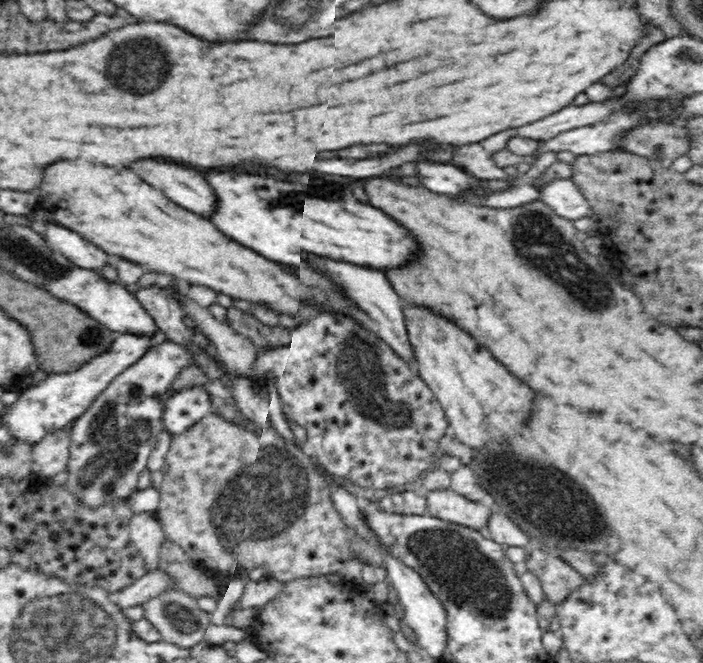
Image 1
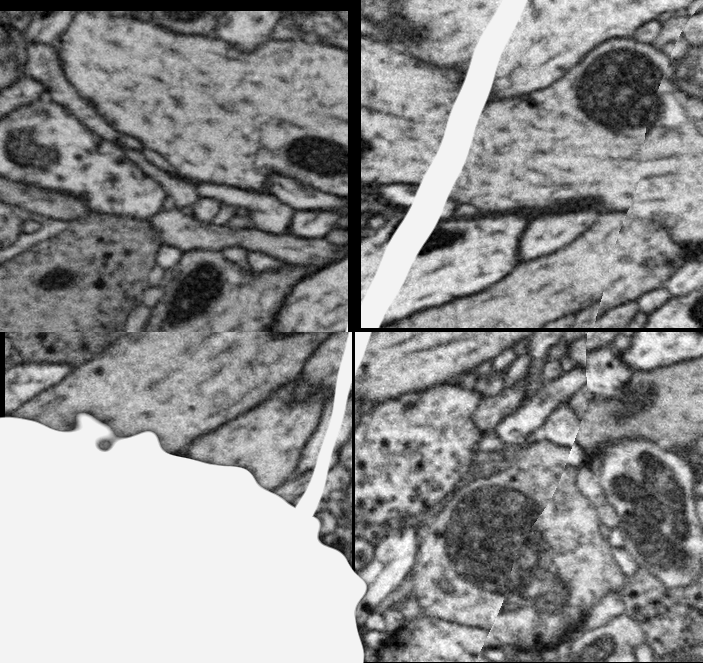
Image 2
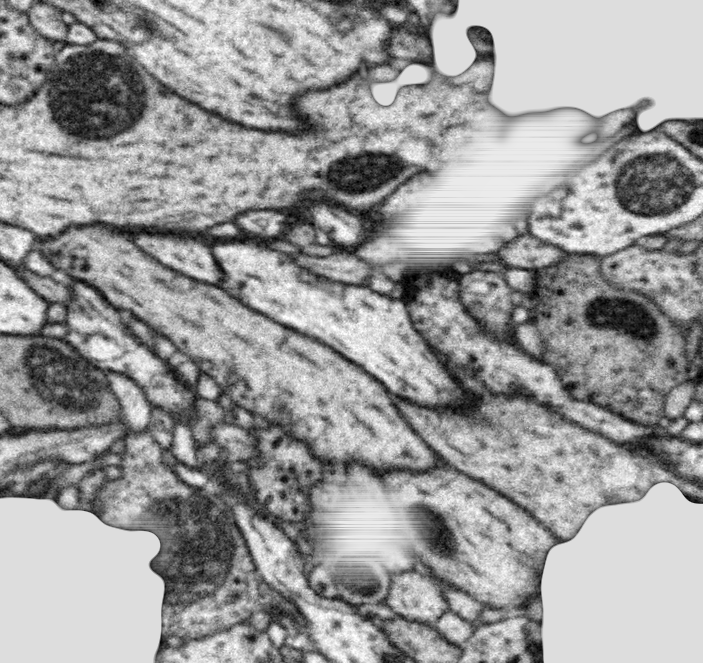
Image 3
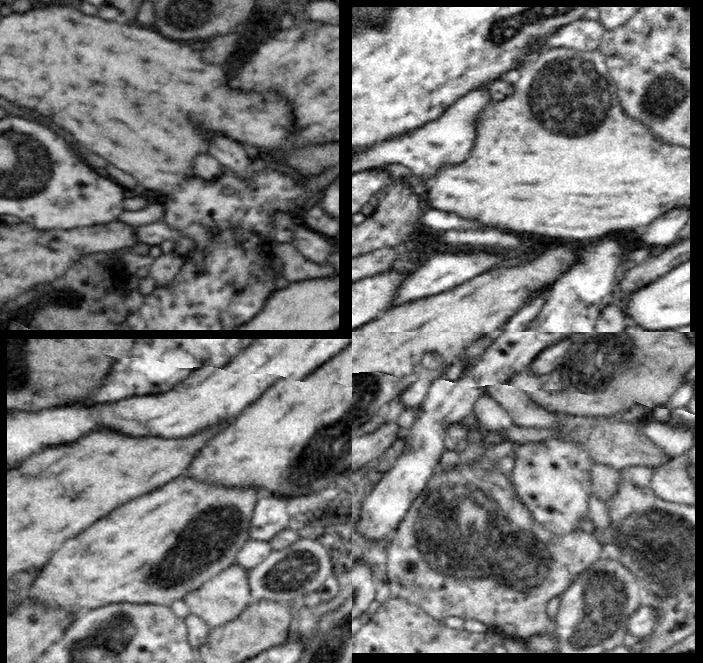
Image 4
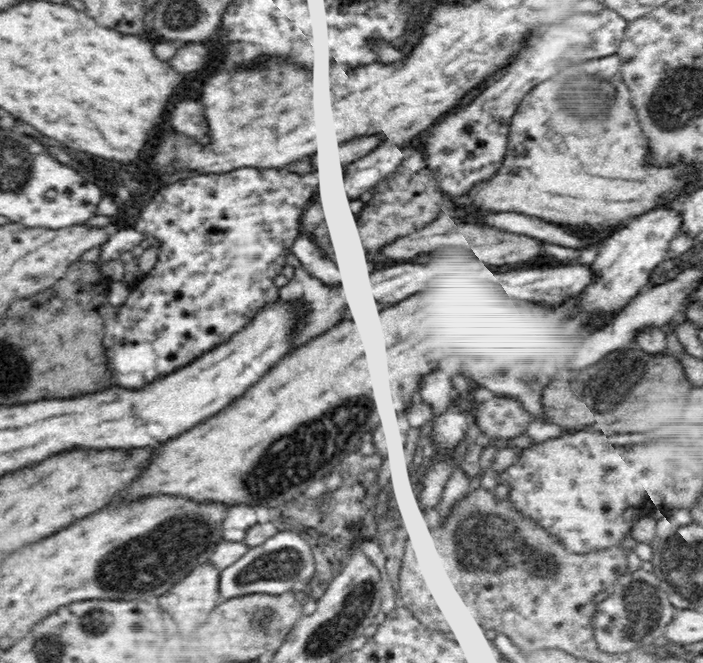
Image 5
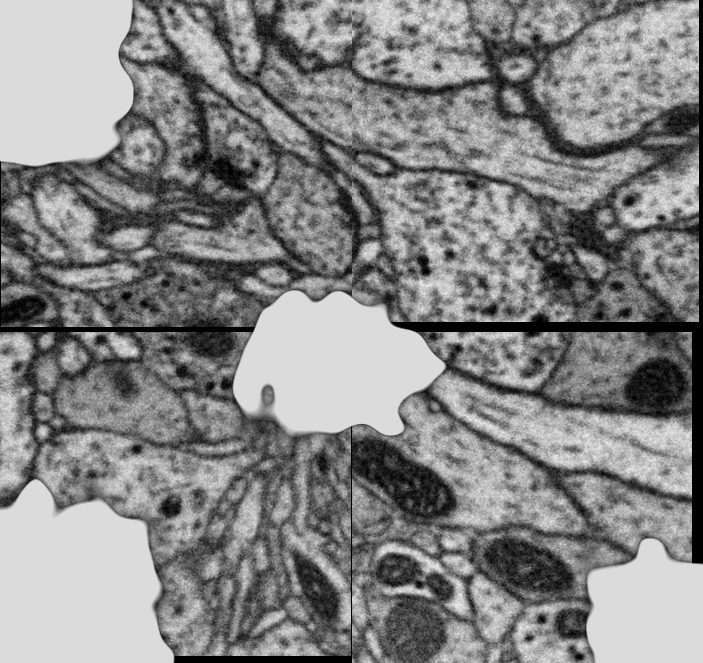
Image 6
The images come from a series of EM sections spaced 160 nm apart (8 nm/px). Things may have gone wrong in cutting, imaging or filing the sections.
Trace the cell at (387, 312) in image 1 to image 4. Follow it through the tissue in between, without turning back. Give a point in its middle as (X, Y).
(269, 518)

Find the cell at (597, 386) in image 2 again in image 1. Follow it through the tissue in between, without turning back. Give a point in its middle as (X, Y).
(57, 404)

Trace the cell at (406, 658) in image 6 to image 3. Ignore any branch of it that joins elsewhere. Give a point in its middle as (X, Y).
(421, 642)

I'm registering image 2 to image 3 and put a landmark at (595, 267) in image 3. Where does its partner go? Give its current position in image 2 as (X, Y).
(89, 241)

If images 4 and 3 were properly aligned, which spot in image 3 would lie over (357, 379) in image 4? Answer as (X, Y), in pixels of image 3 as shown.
(288, 406)

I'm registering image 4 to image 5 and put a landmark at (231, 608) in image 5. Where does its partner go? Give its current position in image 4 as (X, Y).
(245, 618)

